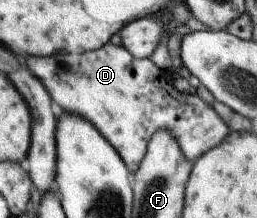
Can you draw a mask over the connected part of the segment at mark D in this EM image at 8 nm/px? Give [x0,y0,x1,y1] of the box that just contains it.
[26,45,232,173]

